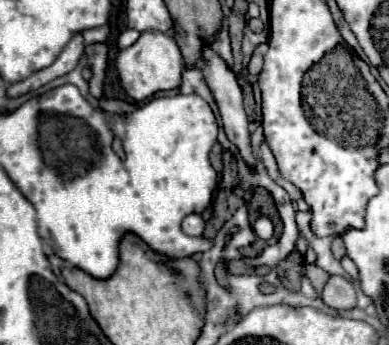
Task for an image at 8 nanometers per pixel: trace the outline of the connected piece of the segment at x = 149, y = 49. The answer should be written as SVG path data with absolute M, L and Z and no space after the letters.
M163 32L141 34L139 40L133 46L123 48L119 52L115 66L117 66L117 72L119 72L119 78L121 78L121 84L123 84L125 92L137 102L147 100L155 92L175 90L175 88L181 86L183 56L181 56L181 50L179 50L177 42Z

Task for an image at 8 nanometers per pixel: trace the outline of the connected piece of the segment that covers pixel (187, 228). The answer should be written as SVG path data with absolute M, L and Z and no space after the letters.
M189 214L185 220L183 220L183 232L187 236L201 236L203 234L203 218L199 214Z

